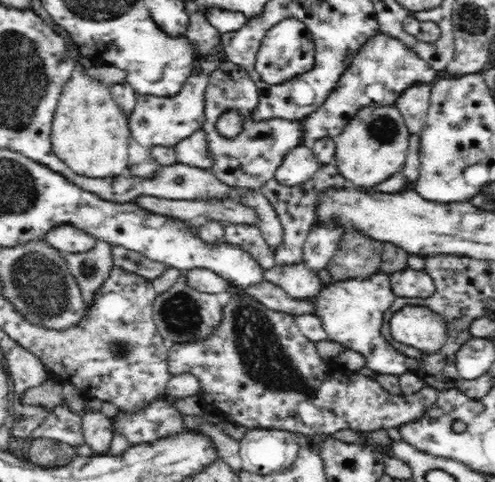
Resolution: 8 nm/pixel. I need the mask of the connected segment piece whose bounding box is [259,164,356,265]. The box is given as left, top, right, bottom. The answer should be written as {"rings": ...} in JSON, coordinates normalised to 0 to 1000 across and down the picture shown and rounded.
{"rings":[[[677,340],[653,342],[626,376],[612,378],[606,386],[570,386],[558,373],[541,376],[523,394],[545,417],[554,438],[562,442],[572,471],[570,504],[556,517],[558,550],[594,548],[612,544],[612,508],[618,494],[642,456],[644,407],[667,392],[717,390],[715,382],[695,369]]]}

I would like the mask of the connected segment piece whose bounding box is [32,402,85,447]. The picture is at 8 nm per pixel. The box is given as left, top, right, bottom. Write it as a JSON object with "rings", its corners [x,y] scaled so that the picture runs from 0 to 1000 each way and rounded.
{"rings":[[[133,834],[99,849],[89,876],[73,888],[65,909],[95,909],[154,927],[170,919],[164,865],[149,859]]]}

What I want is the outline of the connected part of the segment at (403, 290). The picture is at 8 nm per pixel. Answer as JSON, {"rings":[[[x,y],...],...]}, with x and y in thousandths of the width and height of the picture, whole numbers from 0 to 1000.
{"rings":[[[818,558],[790,571],[792,604],[800,616],[865,618],[881,604],[873,573],[859,560]]]}

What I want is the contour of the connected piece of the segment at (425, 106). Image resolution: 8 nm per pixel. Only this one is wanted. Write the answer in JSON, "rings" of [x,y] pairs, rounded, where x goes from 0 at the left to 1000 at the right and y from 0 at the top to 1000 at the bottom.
{"rings":[[[848,172],[820,183],[798,212],[830,278],[844,278],[861,257],[875,172]]]}

